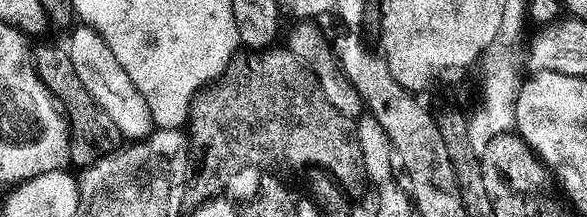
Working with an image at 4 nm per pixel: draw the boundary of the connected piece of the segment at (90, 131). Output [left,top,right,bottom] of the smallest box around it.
[32,45,124,167]

